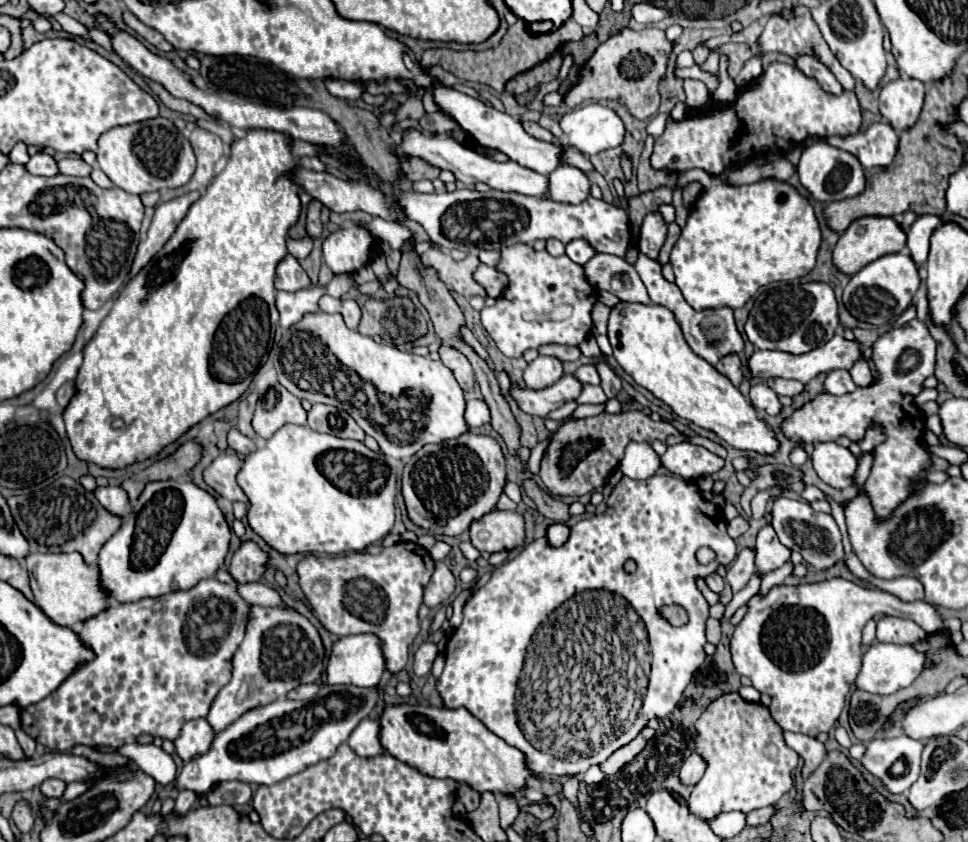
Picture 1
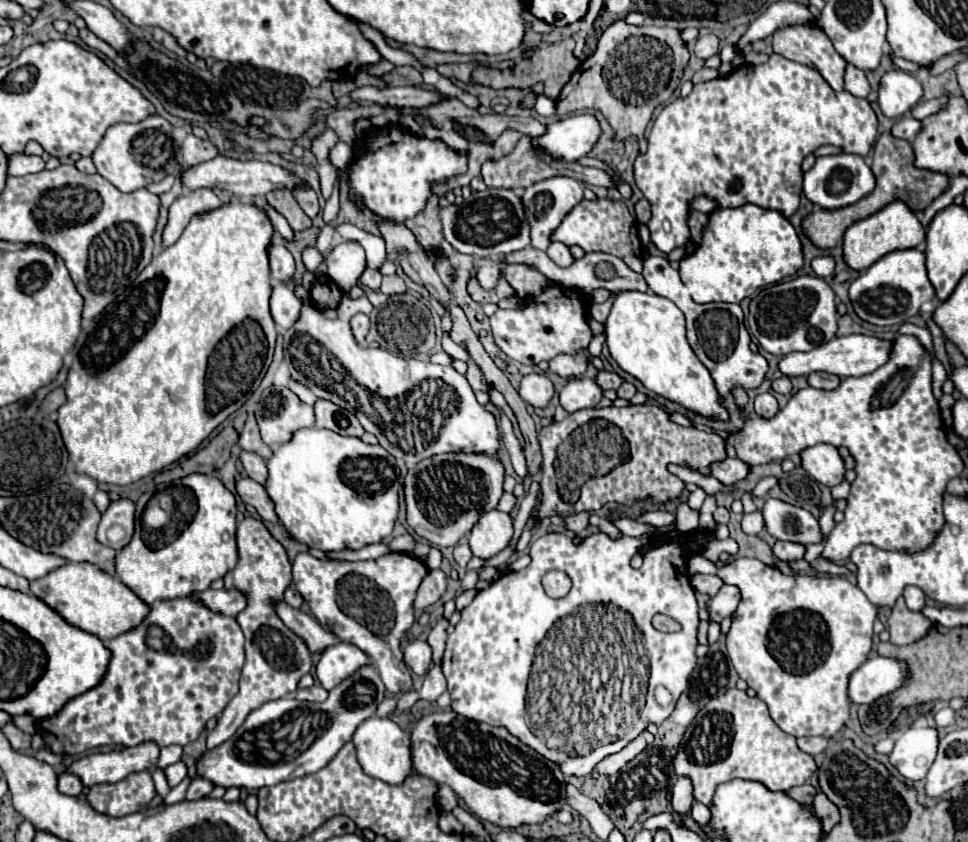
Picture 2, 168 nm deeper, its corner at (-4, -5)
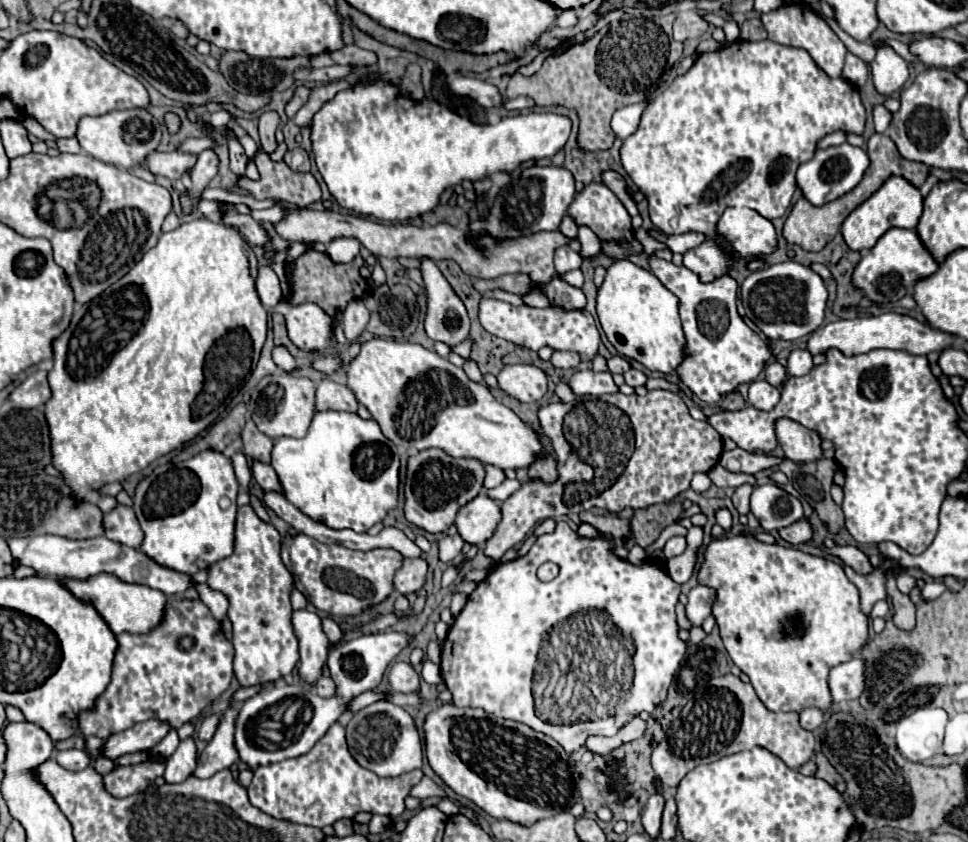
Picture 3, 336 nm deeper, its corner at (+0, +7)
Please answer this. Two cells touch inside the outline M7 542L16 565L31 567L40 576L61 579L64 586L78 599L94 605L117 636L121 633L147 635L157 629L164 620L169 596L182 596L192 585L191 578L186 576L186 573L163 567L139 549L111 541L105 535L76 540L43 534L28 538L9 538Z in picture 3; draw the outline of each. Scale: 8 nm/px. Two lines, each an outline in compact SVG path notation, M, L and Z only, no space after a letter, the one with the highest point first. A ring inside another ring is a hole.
M43 534L28 538L9 538L7 542L16 565L31 567L38 575L48 578L86 581L100 573L109 573L118 577L119 581L147 585L163 591L166 596L182 596L192 585L191 578L186 573L163 567L139 549L111 541L105 535L76 540Z
M100 573L86 581L62 580L62 583L78 599L94 605L117 636L121 633L147 635L164 620L169 596L147 585L119 581L118 577L109 573Z

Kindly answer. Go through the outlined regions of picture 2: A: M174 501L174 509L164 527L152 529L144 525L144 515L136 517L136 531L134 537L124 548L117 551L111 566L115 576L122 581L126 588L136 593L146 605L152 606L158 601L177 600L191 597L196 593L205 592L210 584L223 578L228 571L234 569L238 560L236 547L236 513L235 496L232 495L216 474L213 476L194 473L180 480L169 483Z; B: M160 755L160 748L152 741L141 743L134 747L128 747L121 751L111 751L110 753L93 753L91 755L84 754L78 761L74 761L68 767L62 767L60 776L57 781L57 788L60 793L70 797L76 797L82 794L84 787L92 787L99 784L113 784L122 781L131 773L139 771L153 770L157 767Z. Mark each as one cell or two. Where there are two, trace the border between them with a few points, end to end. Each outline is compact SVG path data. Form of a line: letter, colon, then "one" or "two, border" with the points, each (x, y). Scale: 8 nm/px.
A: one
B: two, border (62, 772), (69, 772), (74, 775), (84, 786)

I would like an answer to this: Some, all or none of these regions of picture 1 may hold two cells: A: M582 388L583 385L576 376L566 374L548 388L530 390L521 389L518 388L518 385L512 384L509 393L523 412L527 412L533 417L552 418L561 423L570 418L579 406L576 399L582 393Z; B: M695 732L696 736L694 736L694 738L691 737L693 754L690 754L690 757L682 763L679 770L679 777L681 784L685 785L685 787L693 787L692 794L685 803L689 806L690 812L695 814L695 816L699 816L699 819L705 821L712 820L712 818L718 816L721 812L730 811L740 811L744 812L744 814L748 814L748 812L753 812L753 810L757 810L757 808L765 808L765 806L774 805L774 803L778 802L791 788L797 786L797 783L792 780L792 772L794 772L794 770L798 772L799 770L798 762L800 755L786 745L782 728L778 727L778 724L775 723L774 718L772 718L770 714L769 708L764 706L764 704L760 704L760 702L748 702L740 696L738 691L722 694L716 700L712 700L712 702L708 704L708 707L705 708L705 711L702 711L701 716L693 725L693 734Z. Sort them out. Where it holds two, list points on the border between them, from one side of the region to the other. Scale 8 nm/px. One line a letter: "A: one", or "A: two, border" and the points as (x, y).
A: two, border (575, 401), (569, 399), (555, 409), (552, 409), (544, 417)
B: two, border (693, 751), (705, 762), (704, 772), (694, 787)

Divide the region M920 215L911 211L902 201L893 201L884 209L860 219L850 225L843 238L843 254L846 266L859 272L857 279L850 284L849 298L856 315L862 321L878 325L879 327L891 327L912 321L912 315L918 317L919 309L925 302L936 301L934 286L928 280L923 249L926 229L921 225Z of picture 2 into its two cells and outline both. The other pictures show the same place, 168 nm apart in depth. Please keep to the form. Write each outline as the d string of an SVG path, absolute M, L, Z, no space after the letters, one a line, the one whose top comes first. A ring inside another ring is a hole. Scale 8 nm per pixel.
M898 200L886 205L884 209L880 209L880 211L874 213L874 215L870 215L870 217L866 217L866 219L856 221L856 223L848 227L843 238L843 259L846 266L856 272L861 272L864 271L864 269L871 267L871 265L874 265L878 259L884 257L884 255L887 255L891 251L922 247L925 242L926 229L923 228L923 225L921 225L919 218L920 215L911 211L905 203Z
M922 248L891 251L884 255L874 265L859 272L848 291L856 315L862 321L879 327L890 328L912 321L912 315L920 315L919 309L923 303L936 301L934 286L928 280Z

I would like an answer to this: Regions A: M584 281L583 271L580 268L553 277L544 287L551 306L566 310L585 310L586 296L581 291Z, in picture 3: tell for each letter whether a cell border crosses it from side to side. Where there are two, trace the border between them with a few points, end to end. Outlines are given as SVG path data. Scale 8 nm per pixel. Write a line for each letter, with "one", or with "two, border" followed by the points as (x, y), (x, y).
A: two, border (559, 277), (570, 284), (580, 290)

